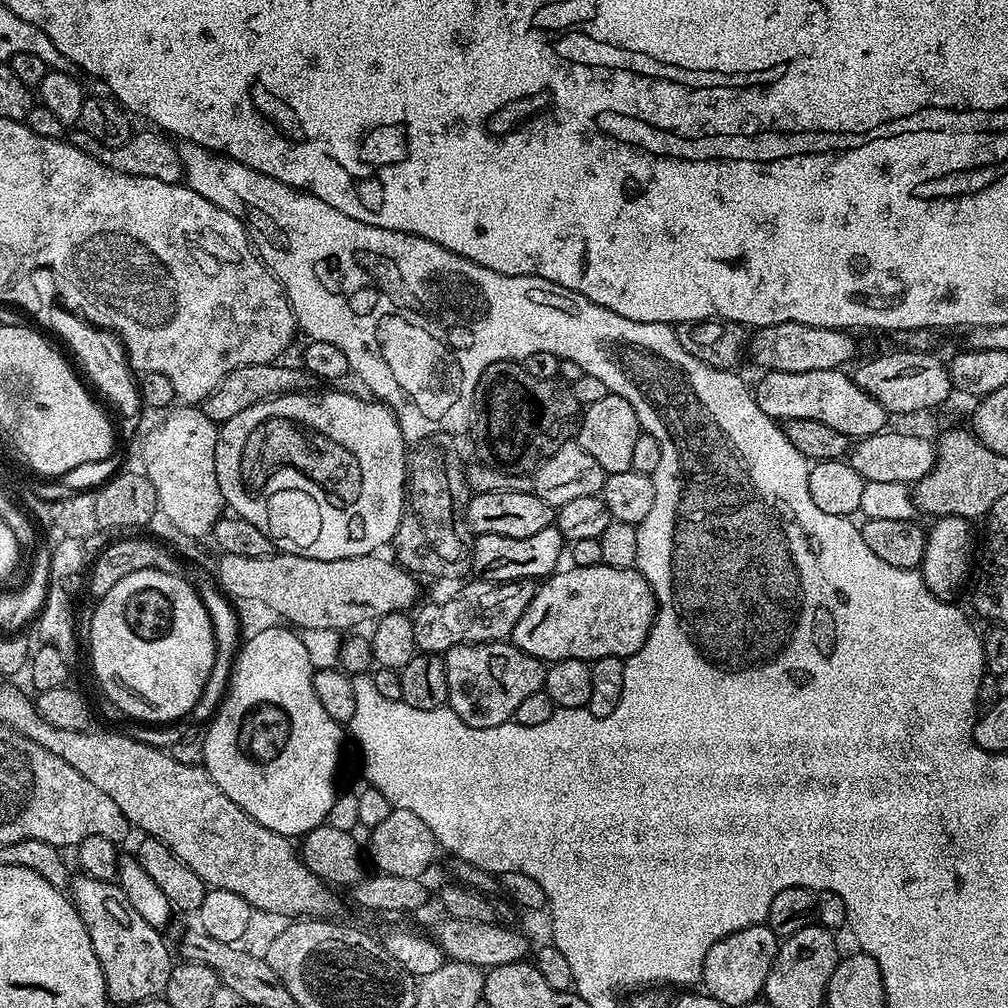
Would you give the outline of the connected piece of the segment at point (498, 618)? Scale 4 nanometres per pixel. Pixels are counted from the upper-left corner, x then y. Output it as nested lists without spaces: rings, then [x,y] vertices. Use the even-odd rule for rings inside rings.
[[[479,578],[460,588],[441,608],[428,604],[413,619],[414,642],[421,652],[443,654],[459,644],[491,644],[509,639],[534,598],[535,579],[489,582]]]

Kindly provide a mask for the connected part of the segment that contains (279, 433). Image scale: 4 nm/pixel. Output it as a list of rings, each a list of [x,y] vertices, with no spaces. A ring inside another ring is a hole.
[[[305,390],[291,392],[285,396],[275,396],[273,400],[263,400],[260,404],[234,414],[224,424],[219,425],[216,437],[216,477],[218,486],[224,495],[224,503],[235,515],[254,522],[262,534],[271,538],[273,545],[281,553],[289,556],[305,556],[315,560],[337,560],[366,556],[380,550],[383,544],[391,545],[396,538],[396,531],[404,517],[406,503],[406,481],[408,479],[408,452],[400,424],[391,408],[375,399],[363,400],[360,396],[351,396],[348,392],[316,392]]]

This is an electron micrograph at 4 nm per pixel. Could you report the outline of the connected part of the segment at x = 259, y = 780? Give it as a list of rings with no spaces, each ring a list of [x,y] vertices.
[[[280,627],[284,628],[264,628],[261,632],[254,633],[249,640],[247,637],[239,645],[230,677],[230,687],[204,734],[203,767],[211,780],[226,794],[226,798],[230,798],[242,810],[246,810],[246,814],[250,814],[250,818],[254,818],[259,824],[266,826],[266,830],[274,830],[289,838],[302,838],[307,832],[327,821],[330,806],[334,806],[336,801],[338,795],[336,771],[340,768],[340,732],[342,732],[342,728],[341,725],[334,722],[334,718],[330,718],[330,714],[326,714],[322,702],[318,702],[318,694],[314,694],[314,682],[312,681],[314,661],[310,658],[310,654],[306,654],[306,646],[302,646],[299,635],[291,627]]]

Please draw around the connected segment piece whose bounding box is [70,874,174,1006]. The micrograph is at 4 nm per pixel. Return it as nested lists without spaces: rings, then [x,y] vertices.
[[[83,874],[70,884],[70,899],[76,905],[76,913],[82,918],[94,946],[94,954],[102,966],[104,985],[113,1005],[126,1006],[130,1002],[157,999],[167,986],[174,958],[168,953],[161,929],[150,926],[130,906],[119,883],[95,880]]]

